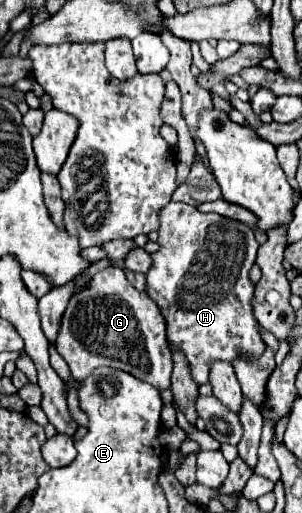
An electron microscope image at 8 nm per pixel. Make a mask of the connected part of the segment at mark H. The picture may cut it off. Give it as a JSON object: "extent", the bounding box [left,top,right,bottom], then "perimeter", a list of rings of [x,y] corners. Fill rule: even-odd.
{"extent":[147,201,265,385],"perimeter":[[[171,201],[161,209],[159,215],[159,245],[161,249],[153,253],[153,267],[147,273],[147,293],[157,301],[165,321],[169,343],[179,347],[191,365],[193,379],[201,385],[209,381],[211,361],[233,361],[239,355],[259,357],[265,351],[265,343],[257,331],[257,321],[253,317],[253,283],[249,281],[249,269],[255,263],[259,243],[255,241],[253,229],[241,221],[233,221],[215,213],[201,213],[193,205]]]}

